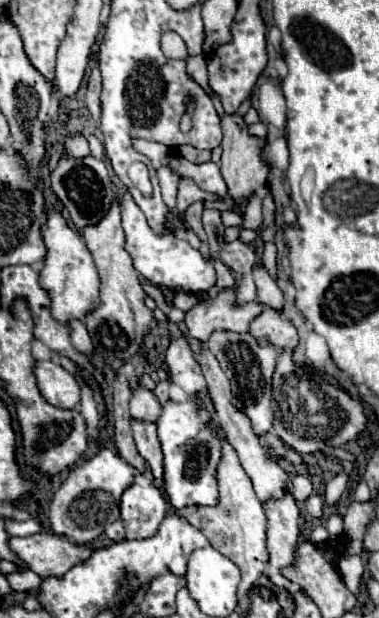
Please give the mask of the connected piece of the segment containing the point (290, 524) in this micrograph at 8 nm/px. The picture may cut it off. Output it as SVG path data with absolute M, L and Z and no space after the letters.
M285 494L281 502L269 502L267 512L267 550L269 564L277 570L295 566L295 548L299 542L299 508L295 500Z

